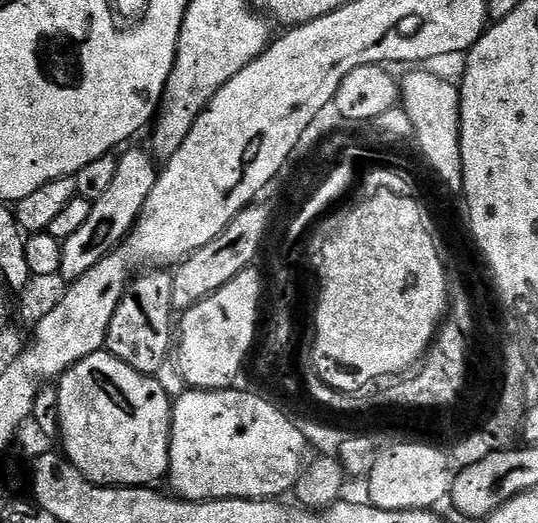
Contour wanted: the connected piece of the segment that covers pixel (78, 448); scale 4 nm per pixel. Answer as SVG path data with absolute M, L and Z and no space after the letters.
M102 349L91 353L91 357L83 357L83 361L79 361L70 371L66 371L56 384L56 388L58 393L58 415L61 418L59 443L65 446L63 448L65 458L75 465L75 469L79 469L79 473L83 473L85 479L90 479L92 483L100 483L102 487L147 487L160 484L160 479L162 482L168 476L174 400L169 397L156 377L144 375L135 369L131 369L131 365L119 361L114 355L110 355L108 351Z

